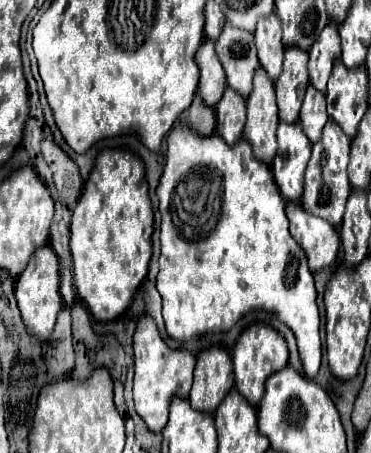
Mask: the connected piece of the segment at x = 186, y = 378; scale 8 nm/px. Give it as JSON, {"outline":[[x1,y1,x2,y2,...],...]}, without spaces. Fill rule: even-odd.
{"outline":[[145,313,137,321,133,335,133,355,135,355,135,377,133,377,133,399,137,415,147,423,149,431,161,431,167,425,169,401,173,395,187,397,193,383,195,357,185,349,169,349,161,339,155,319]]}

